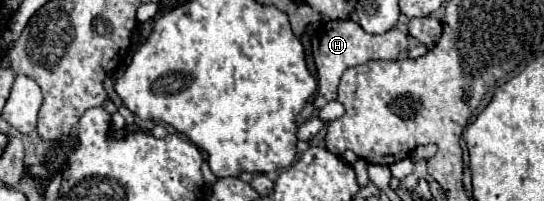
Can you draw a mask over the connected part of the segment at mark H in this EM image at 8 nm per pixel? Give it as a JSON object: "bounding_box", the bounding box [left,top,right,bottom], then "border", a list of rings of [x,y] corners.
{"bounding_box":[313,19,407,109],"border":[[[351,19],[325,23],[319,29],[317,37],[313,39],[313,57],[315,57],[315,65],[317,65],[317,79],[319,79],[317,97],[313,101],[315,107],[321,109],[329,101],[337,99],[337,85],[339,85],[339,79],[345,69],[367,63],[371,59],[391,61],[391,59],[397,59],[401,55],[401,51],[405,51],[405,49],[407,49],[407,35],[395,27],[383,35],[369,35],[361,29],[359,23],[355,23]]]}

